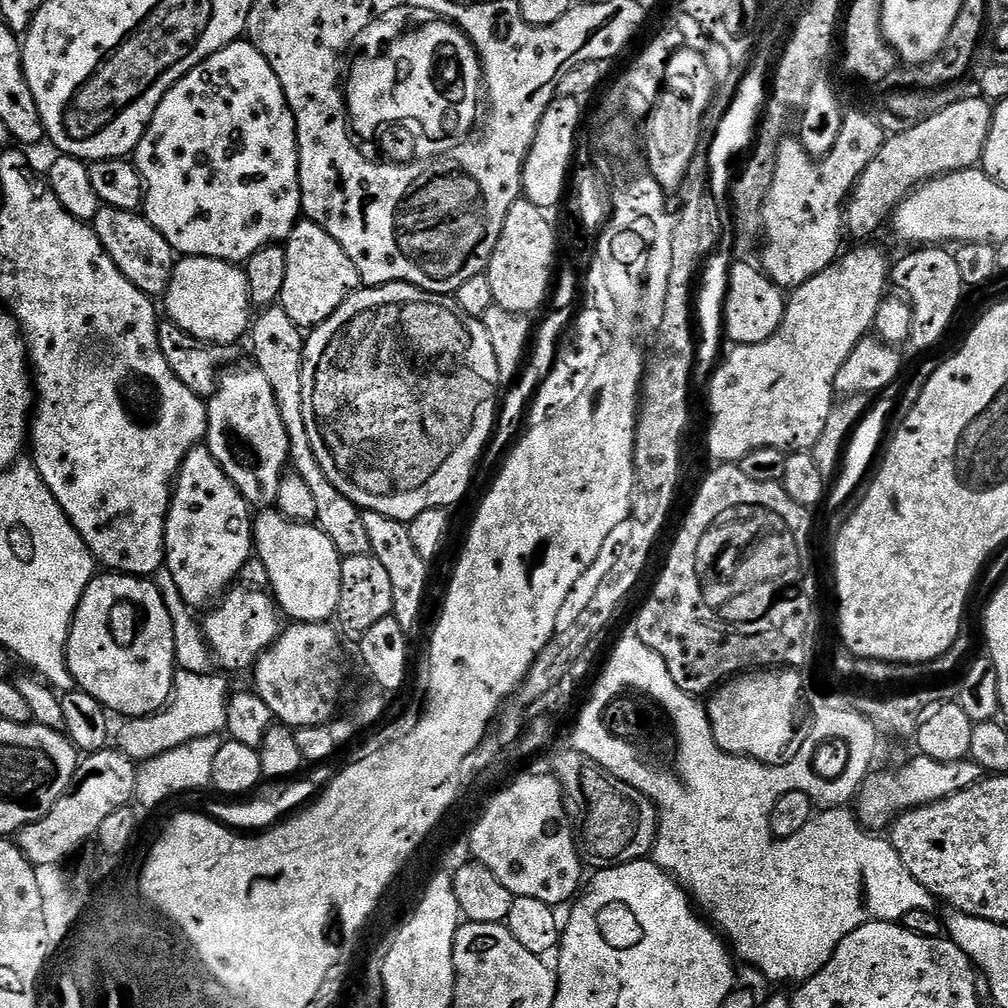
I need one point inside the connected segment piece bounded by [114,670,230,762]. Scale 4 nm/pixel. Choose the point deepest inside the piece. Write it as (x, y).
(197, 710)

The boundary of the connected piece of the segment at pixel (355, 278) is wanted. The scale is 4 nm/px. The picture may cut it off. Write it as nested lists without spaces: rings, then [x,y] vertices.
[[[304,218],[294,226],[284,253],[286,282],[282,282],[278,304],[302,330],[311,330],[326,322],[326,318],[330,318],[330,314],[334,314],[334,310],[361,287],[358,270],[354,262],[346,258],[346,250],[342,250],[342,246],[338,246],[338,242],[334,242],[334,238],[313,220]]]

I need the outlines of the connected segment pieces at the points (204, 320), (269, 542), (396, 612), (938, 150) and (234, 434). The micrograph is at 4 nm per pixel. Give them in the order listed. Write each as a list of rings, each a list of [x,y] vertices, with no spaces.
[[[186,256],[177,259],[172,265],[172,277],[168,279],[168,288],[165,290],[162,297],[162,303],[164,303],[164,308],[168,311],[167,319],[171,323],[176,324],[182,329],[186,334],[193,336],[195,340],[202,340],[206,344],[236,344],[240,342],[240,339],[245,339],[246,333],[250,328],[250,315],[248,316],[248,311],[253,311],[254,305],[251,300],[248,299],[248,279],[244,273],[243,267],[237,266],[235,264],[227,264],[225,260],[215,260],[214,258],[202,258],[201,256]]]
[[[275,510],[261,511],[254,520],[254,552],[272,583],[270,592],[279,611],[289,621],[323,624],[336,616],[342,590],[342,557],[315,523],[298,524]]]
[[[364,512],[366,522],[366,535],[370,537],[371,555],[376,556],[382,562],[382,567],[390,573],[390,582],[394,585],[394,602],[392,603],[392,615],[406,630],[412,630],[420,611],[424,608],[424,591],[428,588],[429,561],[414,550],[414,542],[410,538],[408,524],[402,520],[386,518],[386,514],[377,512]]]
[[[979,95],[968,96],[965,100],[956,100],[945,108],[937,107],[932,115],[927,116],[918,126],[910,130],[891,133],[885,139],[884,145],[874,154],[870,166],[862,170],[851,196],[846,205],[846,232],[852,235],[856,242],[868,242],[880,227],[889,223],[896,207],[906,199],[911,192],[928,180],[936,180],[939,176],[948,176],[952,172],[961,172],[967,168],[975,168],[983,161],[986,138],[992,125],[993,105]]]
[[[236,366],[225,371],[219,377],[216,393],[207,397],[208,435],[206,447],[218,462],[218,466],[222,466],[226,478],[230,478],[230,482],[234,482],[234,486],[244,495],[244,499],[248,501],[249,505],[264,510],[275,505],[278,498],[280,477],[285,475],[290,464],[288,459],[290,442],[286,438],[286,426],[282,426],[282,416],[278,414],[274,390],[270,390],[270,382],[266,382],[266,374],[262,374],[255,366],[240,367]]]

